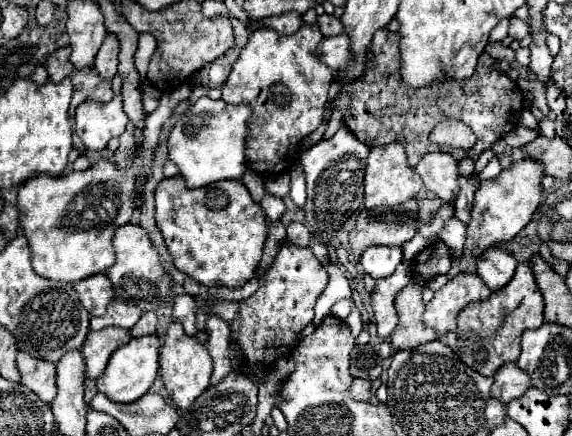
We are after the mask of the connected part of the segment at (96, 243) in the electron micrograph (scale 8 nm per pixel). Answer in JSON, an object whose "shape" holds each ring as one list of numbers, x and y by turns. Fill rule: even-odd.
{"shape":[[190,81,172,93,164,93,156,111,144,119,144,141,132,149,126,167,116,167,108,159,100,159,86,171,74,171,64,177,36,175,18,189,20,223,32,251,32,267,38,275,74,283,96,273,106,273,116,261,112,235,120,225,130,223,136,203,138,177,148,179,154,169,154,153,160,145,164,121,174,113,176,105,190,97]]}

